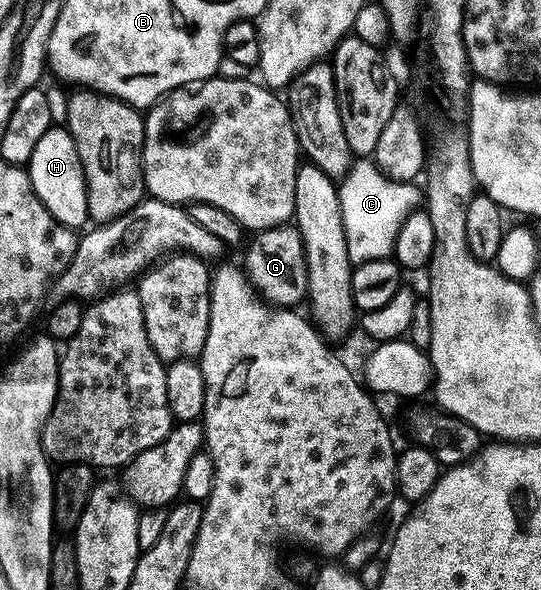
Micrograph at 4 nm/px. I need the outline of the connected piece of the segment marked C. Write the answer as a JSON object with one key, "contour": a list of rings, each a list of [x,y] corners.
{"contour":[[[361,158],[340,181],[343,230],[347,238],[347,254],[354,265],[368,260],[384,260],[390,255],[397,241],[399,230],[406,217],[422,203],[423,192],[418,185],[404,180],[390,180],[376,163]]]}

